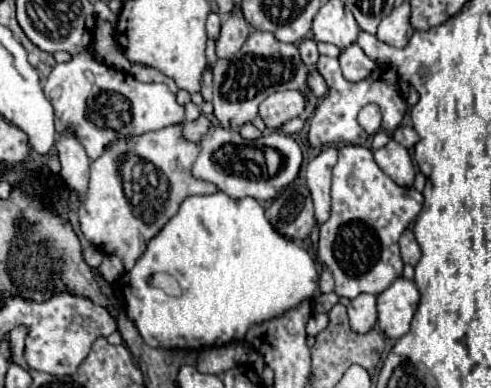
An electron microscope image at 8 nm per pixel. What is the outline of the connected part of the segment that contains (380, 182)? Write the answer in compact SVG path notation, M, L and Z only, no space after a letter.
M343 145L339 149L337 165L333 167L331 181L331 215L325 223L319 225L319 245L317 259L333 273L335 293L339 297L357 297L359 293L379 295L403 273L403 261L399 255L399 237L415 221L423 207L423 195L413 187L399 187L389 179L373 159L373 153L367 147Z

